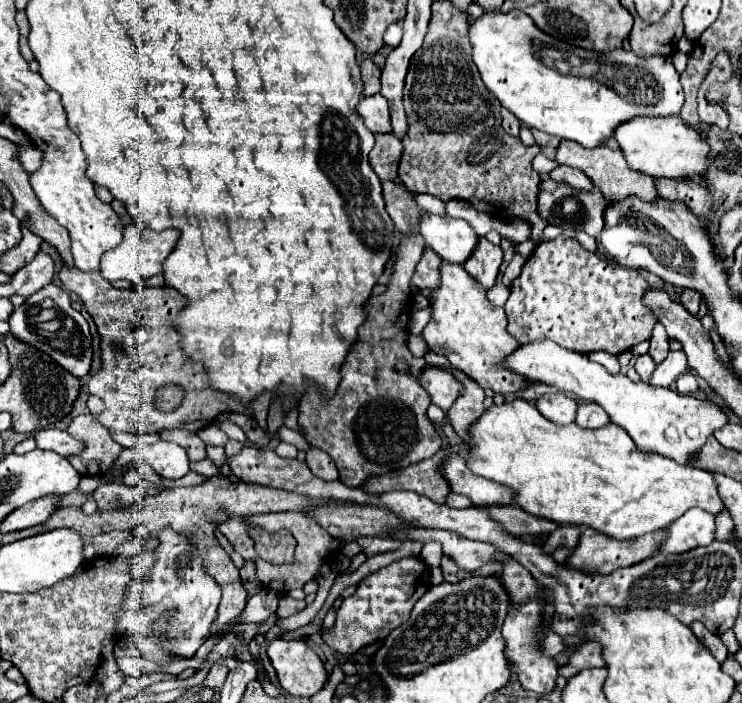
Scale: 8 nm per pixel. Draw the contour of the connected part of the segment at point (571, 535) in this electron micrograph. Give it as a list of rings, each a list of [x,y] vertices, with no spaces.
[[[558,525],[556,531],[550,533],[546,545],[544,545],[544,553],[552,553],[558,545],[574,549],[578,545],[578,537],[580,537],[580,527],[574,525]]]

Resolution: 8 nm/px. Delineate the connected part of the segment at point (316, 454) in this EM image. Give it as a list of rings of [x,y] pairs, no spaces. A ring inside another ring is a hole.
[[[310,447],[308,453],[306,453],[306,463],[308,463],[308,467],[312,469],[312,473],[314,473],[316,477],[322,477],[322,479],[328,479],[328,481],[338,479],[338,471],[336,471],[334,461],[332,461],[330,455],[324,453],[322,449]]]

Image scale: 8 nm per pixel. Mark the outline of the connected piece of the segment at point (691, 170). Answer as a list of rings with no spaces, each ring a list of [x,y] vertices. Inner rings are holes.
[[[676,115],[672,117],[632,117],[614,131],[630,169],[650,177],[700,177],[706,171],[706,155],[710,147],[702,137],[688,129]]]

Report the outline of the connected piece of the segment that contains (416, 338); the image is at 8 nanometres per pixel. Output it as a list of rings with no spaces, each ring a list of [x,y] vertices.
[[[410,335],[406,345],[408,345],[408,349],[410,349],[410,353],[414,357],[422,357],[426,353],[426,349],[428,349],[428,345],[422,341],[422,335]]]

